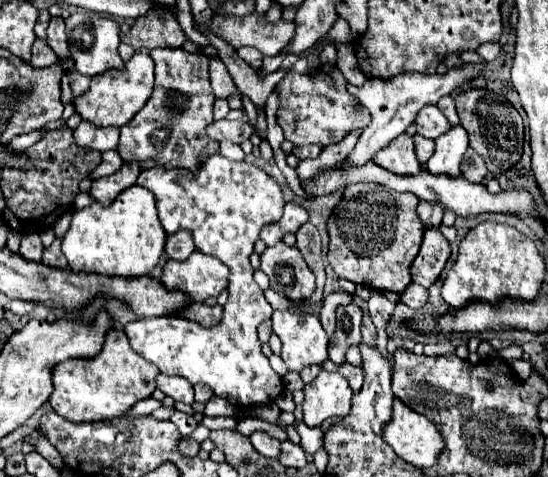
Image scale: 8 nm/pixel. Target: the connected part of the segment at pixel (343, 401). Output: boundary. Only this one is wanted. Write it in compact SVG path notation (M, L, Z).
M321 371L313 383L305 385L303 393L303 423L309 427L319 427L331 417L349 415L353 391L339 373Z

